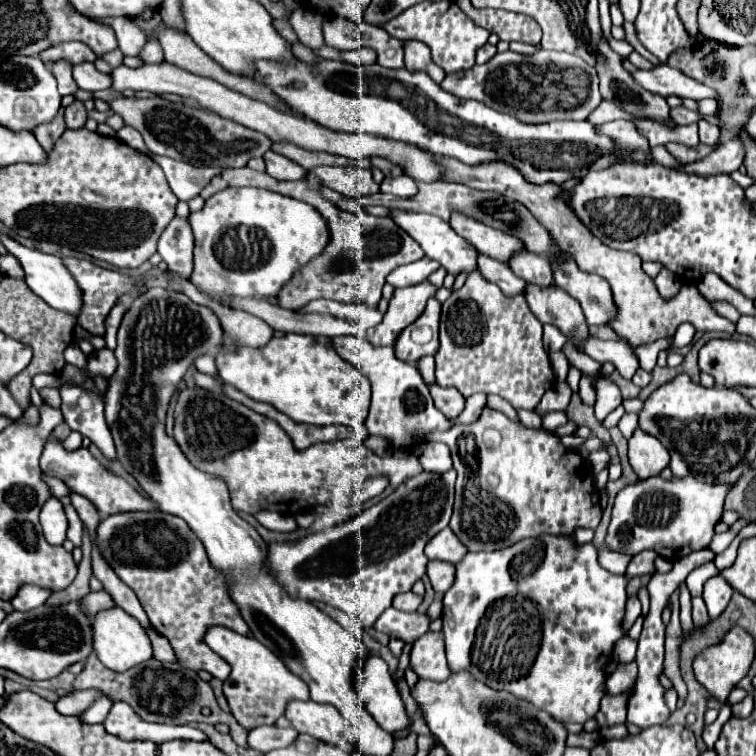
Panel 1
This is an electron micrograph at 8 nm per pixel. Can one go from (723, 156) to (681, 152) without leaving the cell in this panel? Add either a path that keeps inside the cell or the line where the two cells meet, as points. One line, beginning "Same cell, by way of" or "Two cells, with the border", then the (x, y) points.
Two cells, with the border (683, 166), (686, 166), (688, 163), (695, 163), (696, 161), (699, 161), (700, 159), (707, 157), (710, 153), (713, 153), (717, 149), (717, 146)

